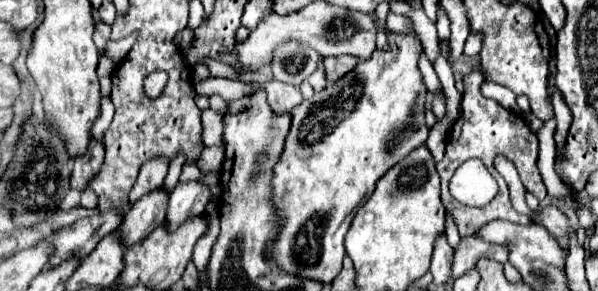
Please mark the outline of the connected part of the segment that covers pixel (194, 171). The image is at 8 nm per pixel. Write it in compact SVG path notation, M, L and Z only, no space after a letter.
M184 164L182 167L181 175L179 178L180 182L188 182L197 180L200 177L200 170L196 164Z

